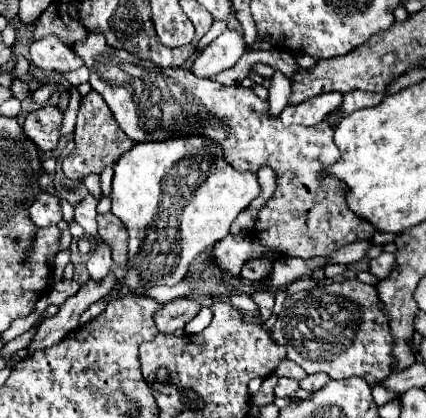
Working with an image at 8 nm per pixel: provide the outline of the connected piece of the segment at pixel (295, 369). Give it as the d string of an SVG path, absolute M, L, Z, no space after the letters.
M284 359L274 373L278 377L290 377L290 379L296 379L296 381L302 381L308 375L308 373L304 373L304 369L300 369L300 365L296 365L294 361L288 361L288 359Z

